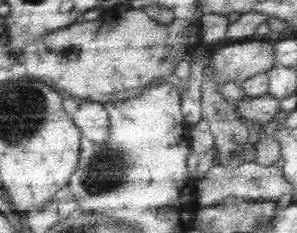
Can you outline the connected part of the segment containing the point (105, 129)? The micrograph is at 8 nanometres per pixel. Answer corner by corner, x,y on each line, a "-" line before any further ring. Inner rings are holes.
87,100
74,114
74,119
83,136
91,138
97,144
110,141
111,132
114,130
106,103

